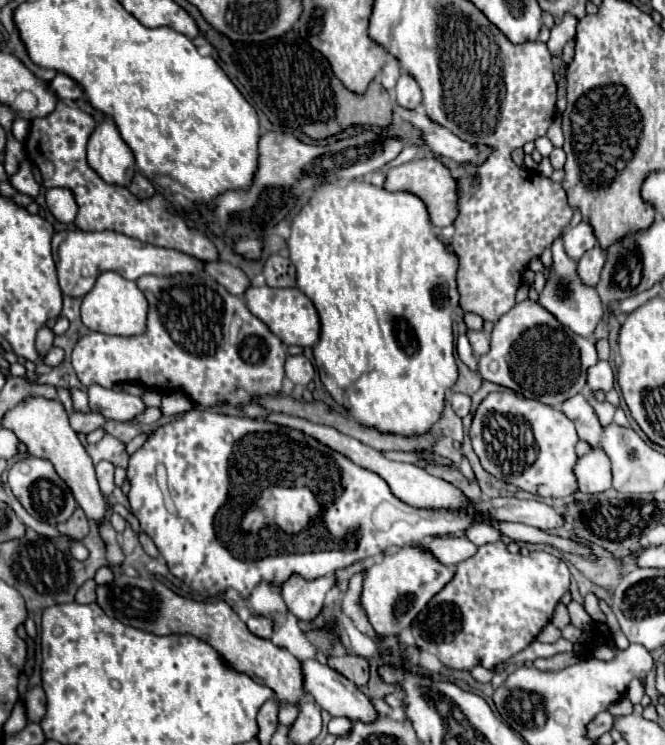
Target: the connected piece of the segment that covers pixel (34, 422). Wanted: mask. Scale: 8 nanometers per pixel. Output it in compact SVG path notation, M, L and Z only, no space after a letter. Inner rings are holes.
M27 396L15 408L11 408L5 414L1 426L13 430L17 434L17 438L27 446L27 452L31 456L49 460L55 466L57 474L71 488L77 504L83 508L87 518L91 518L95 522L101 522L101 518L107 510L107 504L105 504L105 498L99 490L93 462L91 462L89 454L85 452L83 444L79 442L77 432L69 426L69 416L67 416L63 404L57 398L49 400L49 398L43 398L43 396Z

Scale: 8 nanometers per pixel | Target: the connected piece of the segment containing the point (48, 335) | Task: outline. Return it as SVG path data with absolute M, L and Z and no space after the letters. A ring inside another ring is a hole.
M43 326L43 328L37 332L35 348L37 348L37 352L39 352L41 358L43 358L43 356L49 352L49 348L53 346L53 338L55 338L55 334L53 334L53 330L51 330L49 326Z

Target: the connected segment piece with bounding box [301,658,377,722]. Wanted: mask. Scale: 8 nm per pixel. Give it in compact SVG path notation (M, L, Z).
M311 658L311 660L301 662L301 674L303 674L303 688L307 688L307 692L315 698L315 702L323 710L327 710L331 716L345 716L351 722L355 722L355 720L373 722L377 718L377 712L375 712L371 700L363 692L359 692L359 688L353 682L349 682L345 676L341 676L333 668L323 666L315 658Z

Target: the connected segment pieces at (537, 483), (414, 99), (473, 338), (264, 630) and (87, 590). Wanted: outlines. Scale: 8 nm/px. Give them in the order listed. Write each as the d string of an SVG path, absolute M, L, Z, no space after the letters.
M513 390L491 392L477 408L471 426L473 450L481 466L499 480L511 482L525 492L561 498L577 490L573 466L579 436L575 424L557 408L517 396Z
M401 72L401 78L397 82L397 104L403 108L414 108L419 106L421 101L421 88L417 86L417 80L409 72Z
M467 330L467 338L469 338L477 358L483 356L489 350L489 338L487 338L487 334L483 330Z
M251 616L247 620L247 626L249 630L255 634L255 636L261 636L261 638L271 638L271 630L273 630L273 620L267 618L267 616Z
M95 580L85 582L85 584L81 586L81 590L77 590L75 602L77 602L77 604L89 604L89 602L93 602L93 600L95 600L95 588L97 588Z

